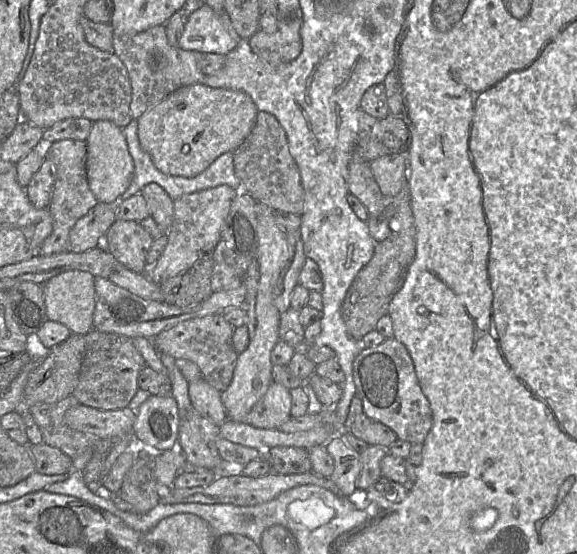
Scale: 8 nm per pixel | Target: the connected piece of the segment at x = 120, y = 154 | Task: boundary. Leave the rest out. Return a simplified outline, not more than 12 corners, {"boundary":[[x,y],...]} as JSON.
{"boundary":[[93,122],[86,140],[89,187],[118,203],[134,174],[122,129]]}

